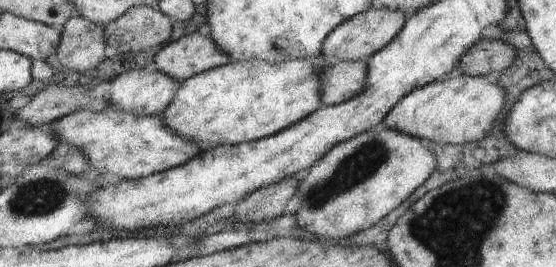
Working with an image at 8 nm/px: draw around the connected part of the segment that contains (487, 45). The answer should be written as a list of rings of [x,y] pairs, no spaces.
[[[498,39],[476,41],[456,66],[456,73],[482,77],[506,70],[515,57],[515,50]]]

